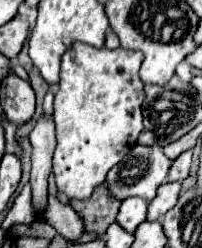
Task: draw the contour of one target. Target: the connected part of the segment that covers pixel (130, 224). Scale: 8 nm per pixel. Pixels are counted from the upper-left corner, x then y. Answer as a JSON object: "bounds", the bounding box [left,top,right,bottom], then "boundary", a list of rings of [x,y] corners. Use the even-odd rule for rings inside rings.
{"bounds":[116,198,146,232],"boundary":[[[126,198],[120,204],[116,224],[120,224],[126,232],[134,232],[138,224],[146,220],[146,202],[142,198]]]}

